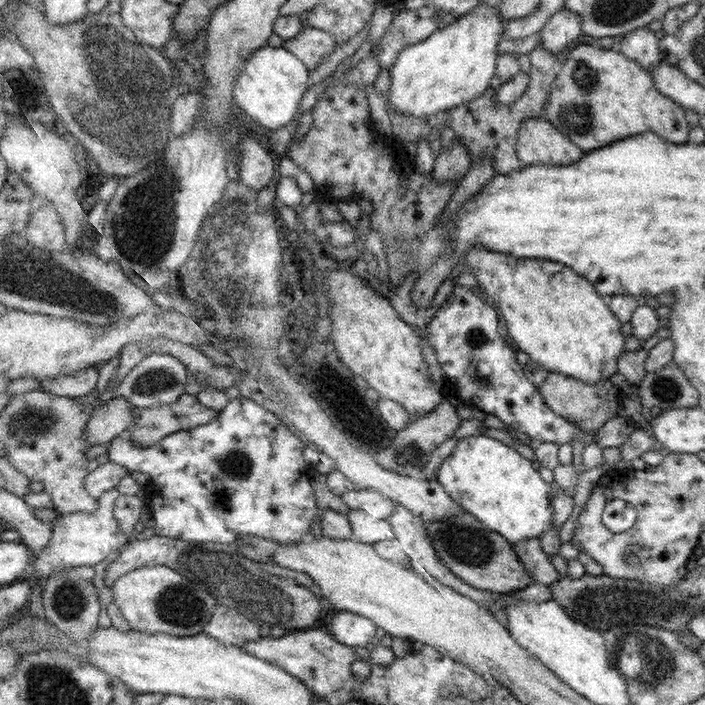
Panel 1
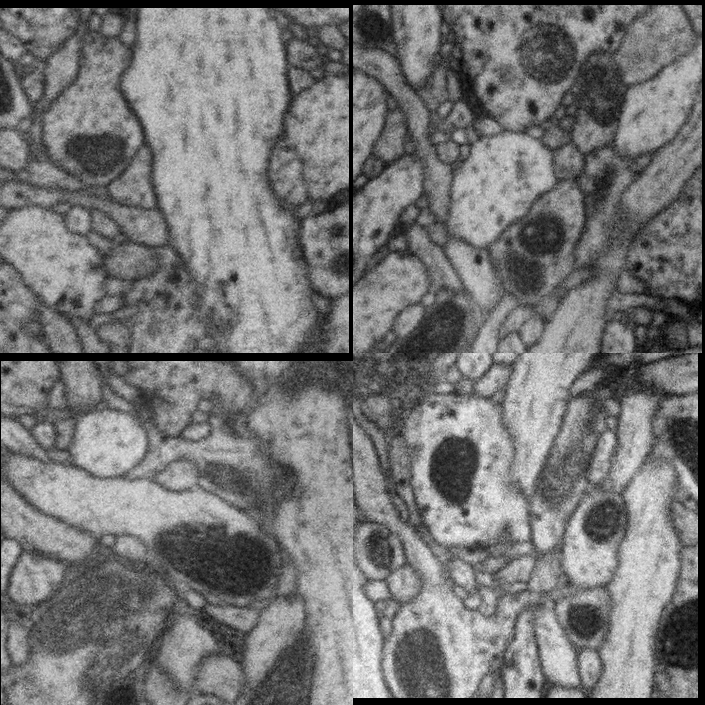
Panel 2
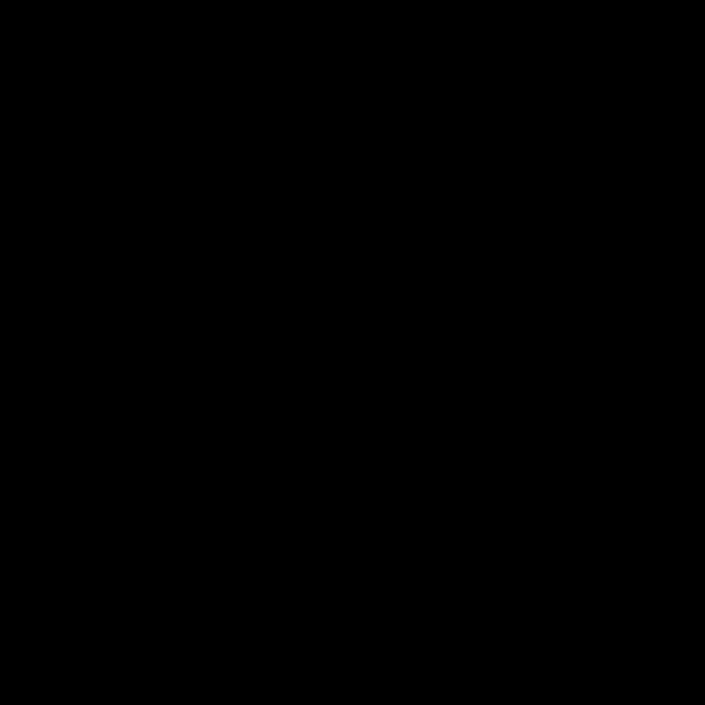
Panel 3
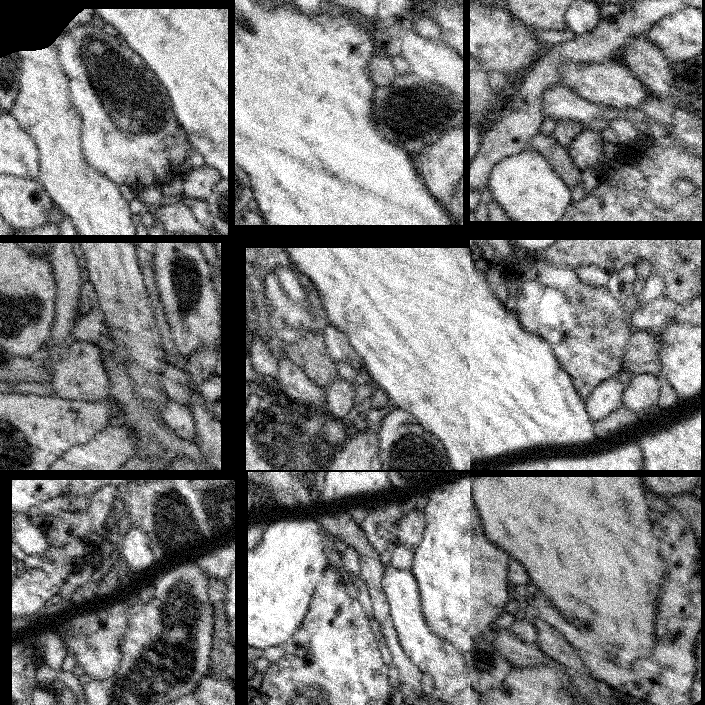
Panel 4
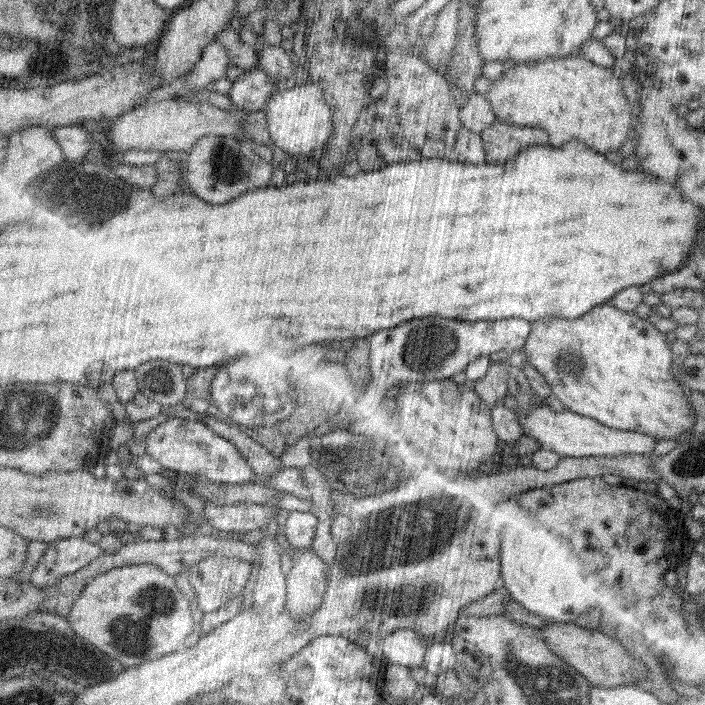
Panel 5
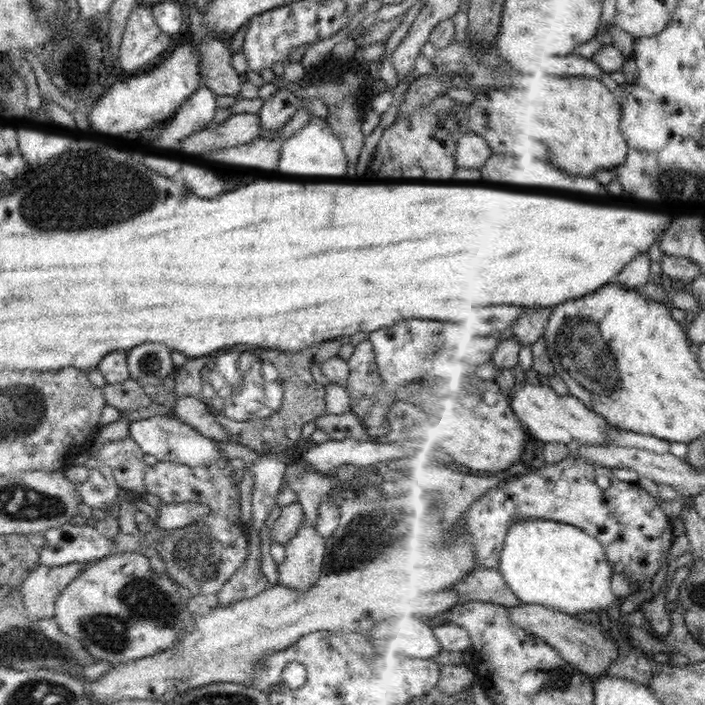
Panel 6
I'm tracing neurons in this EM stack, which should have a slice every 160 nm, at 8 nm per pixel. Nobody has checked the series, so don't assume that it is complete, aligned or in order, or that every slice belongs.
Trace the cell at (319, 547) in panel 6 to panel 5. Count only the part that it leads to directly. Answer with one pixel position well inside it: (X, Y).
(305, 588)

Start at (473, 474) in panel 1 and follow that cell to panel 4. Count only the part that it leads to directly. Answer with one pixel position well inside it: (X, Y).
(267, 594)

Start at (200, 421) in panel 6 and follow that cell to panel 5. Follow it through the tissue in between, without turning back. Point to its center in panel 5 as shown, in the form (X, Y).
(263, 464)

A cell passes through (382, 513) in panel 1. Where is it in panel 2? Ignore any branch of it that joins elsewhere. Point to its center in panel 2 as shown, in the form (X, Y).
(512, 352)

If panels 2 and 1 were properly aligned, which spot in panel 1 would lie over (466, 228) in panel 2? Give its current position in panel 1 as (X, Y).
(468, 467)

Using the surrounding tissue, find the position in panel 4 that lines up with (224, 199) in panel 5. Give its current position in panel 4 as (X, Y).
(422, 174)

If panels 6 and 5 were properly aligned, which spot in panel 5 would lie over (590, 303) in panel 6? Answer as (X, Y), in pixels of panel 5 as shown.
(578, 319)

